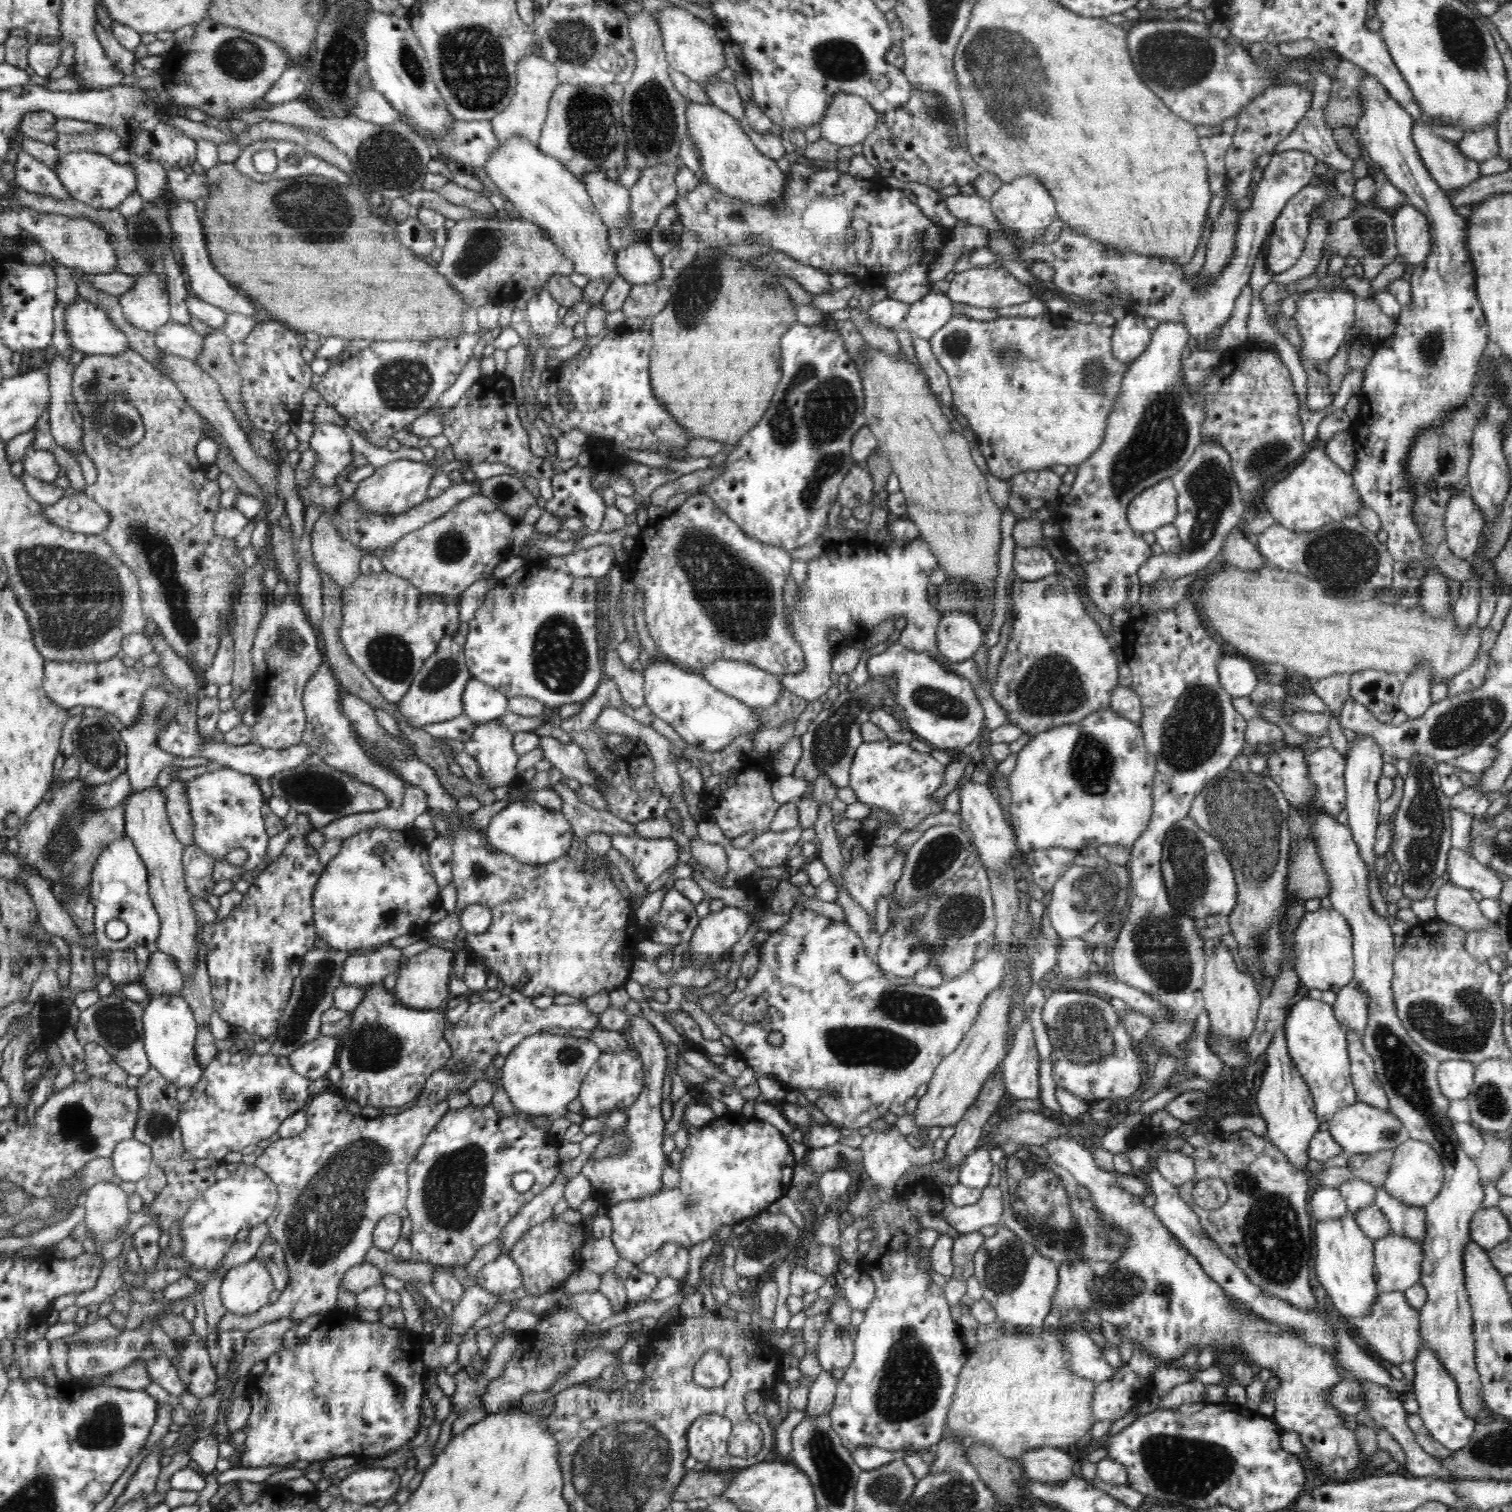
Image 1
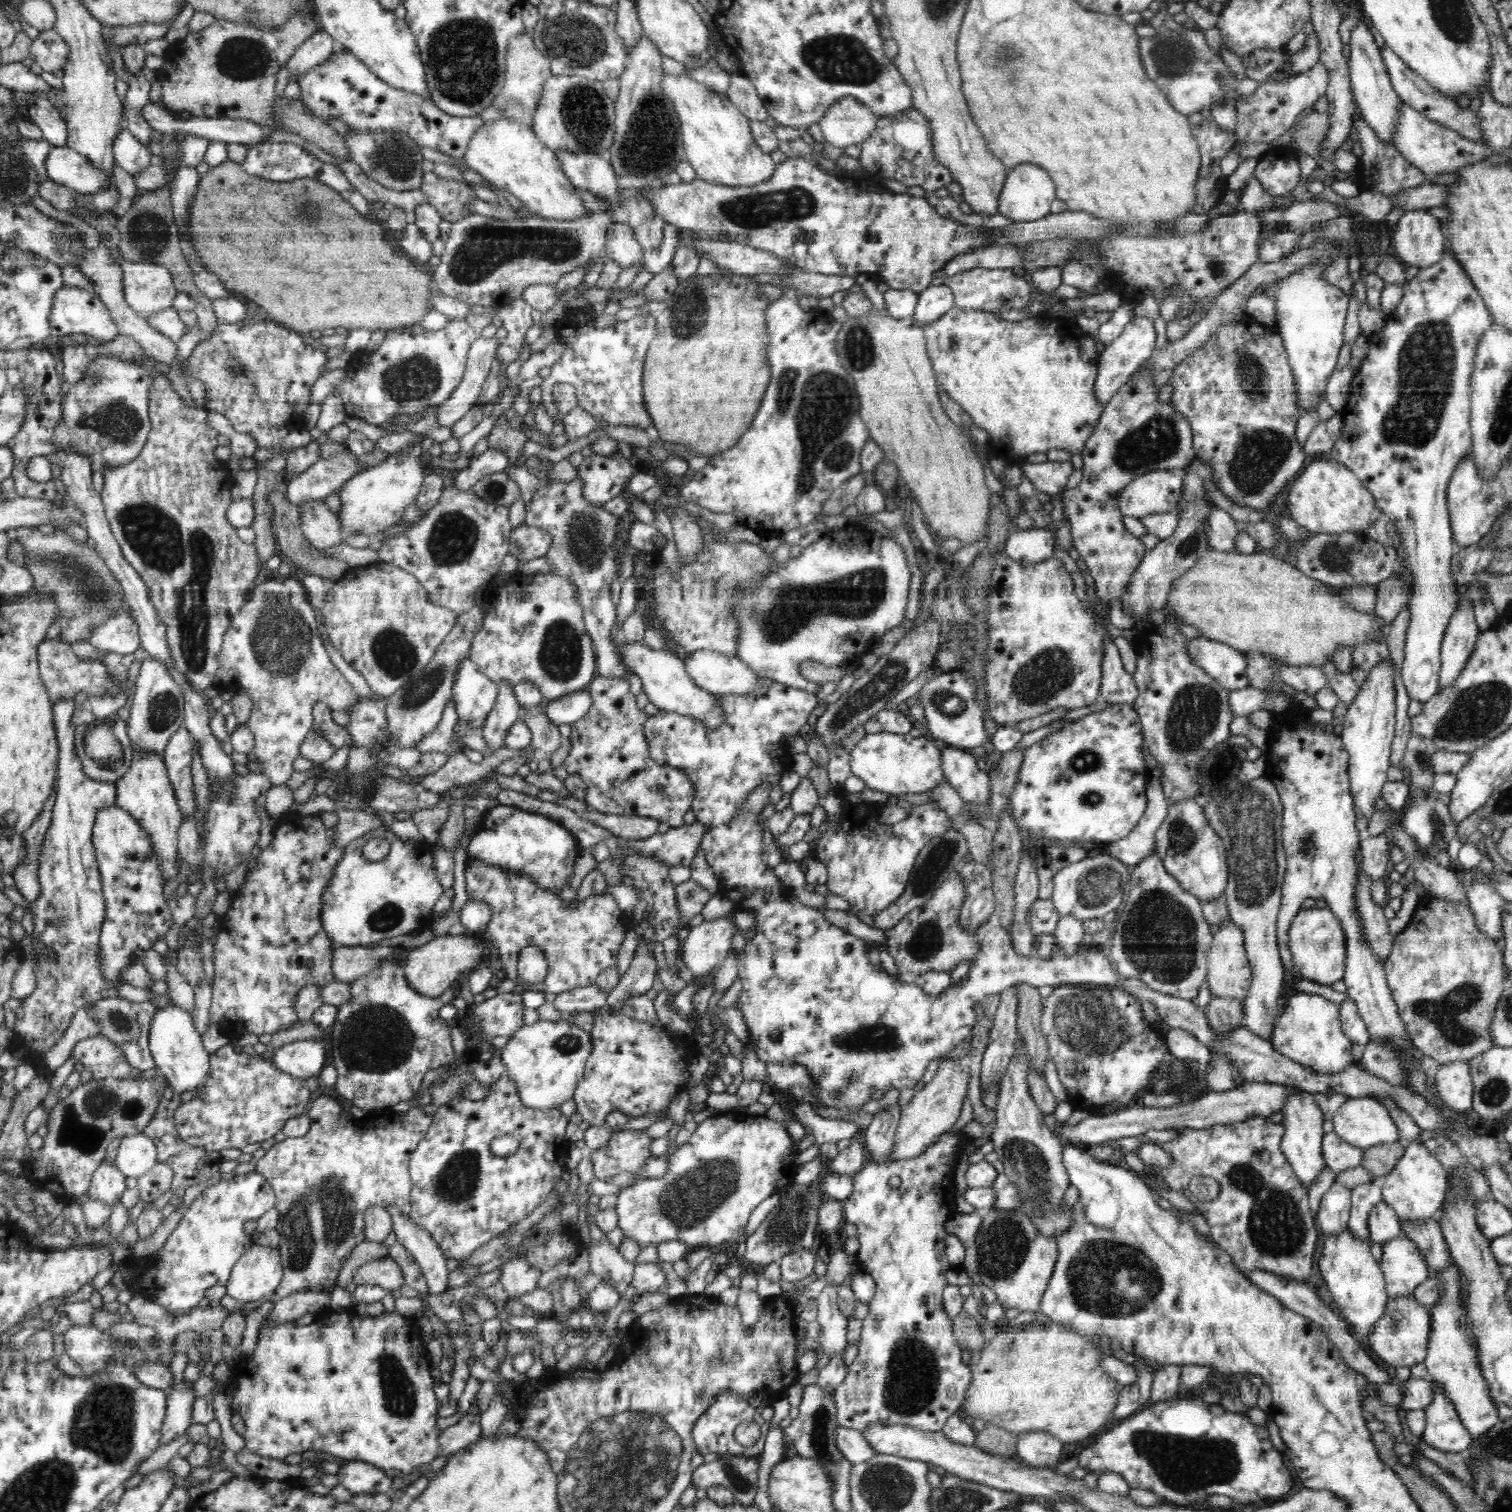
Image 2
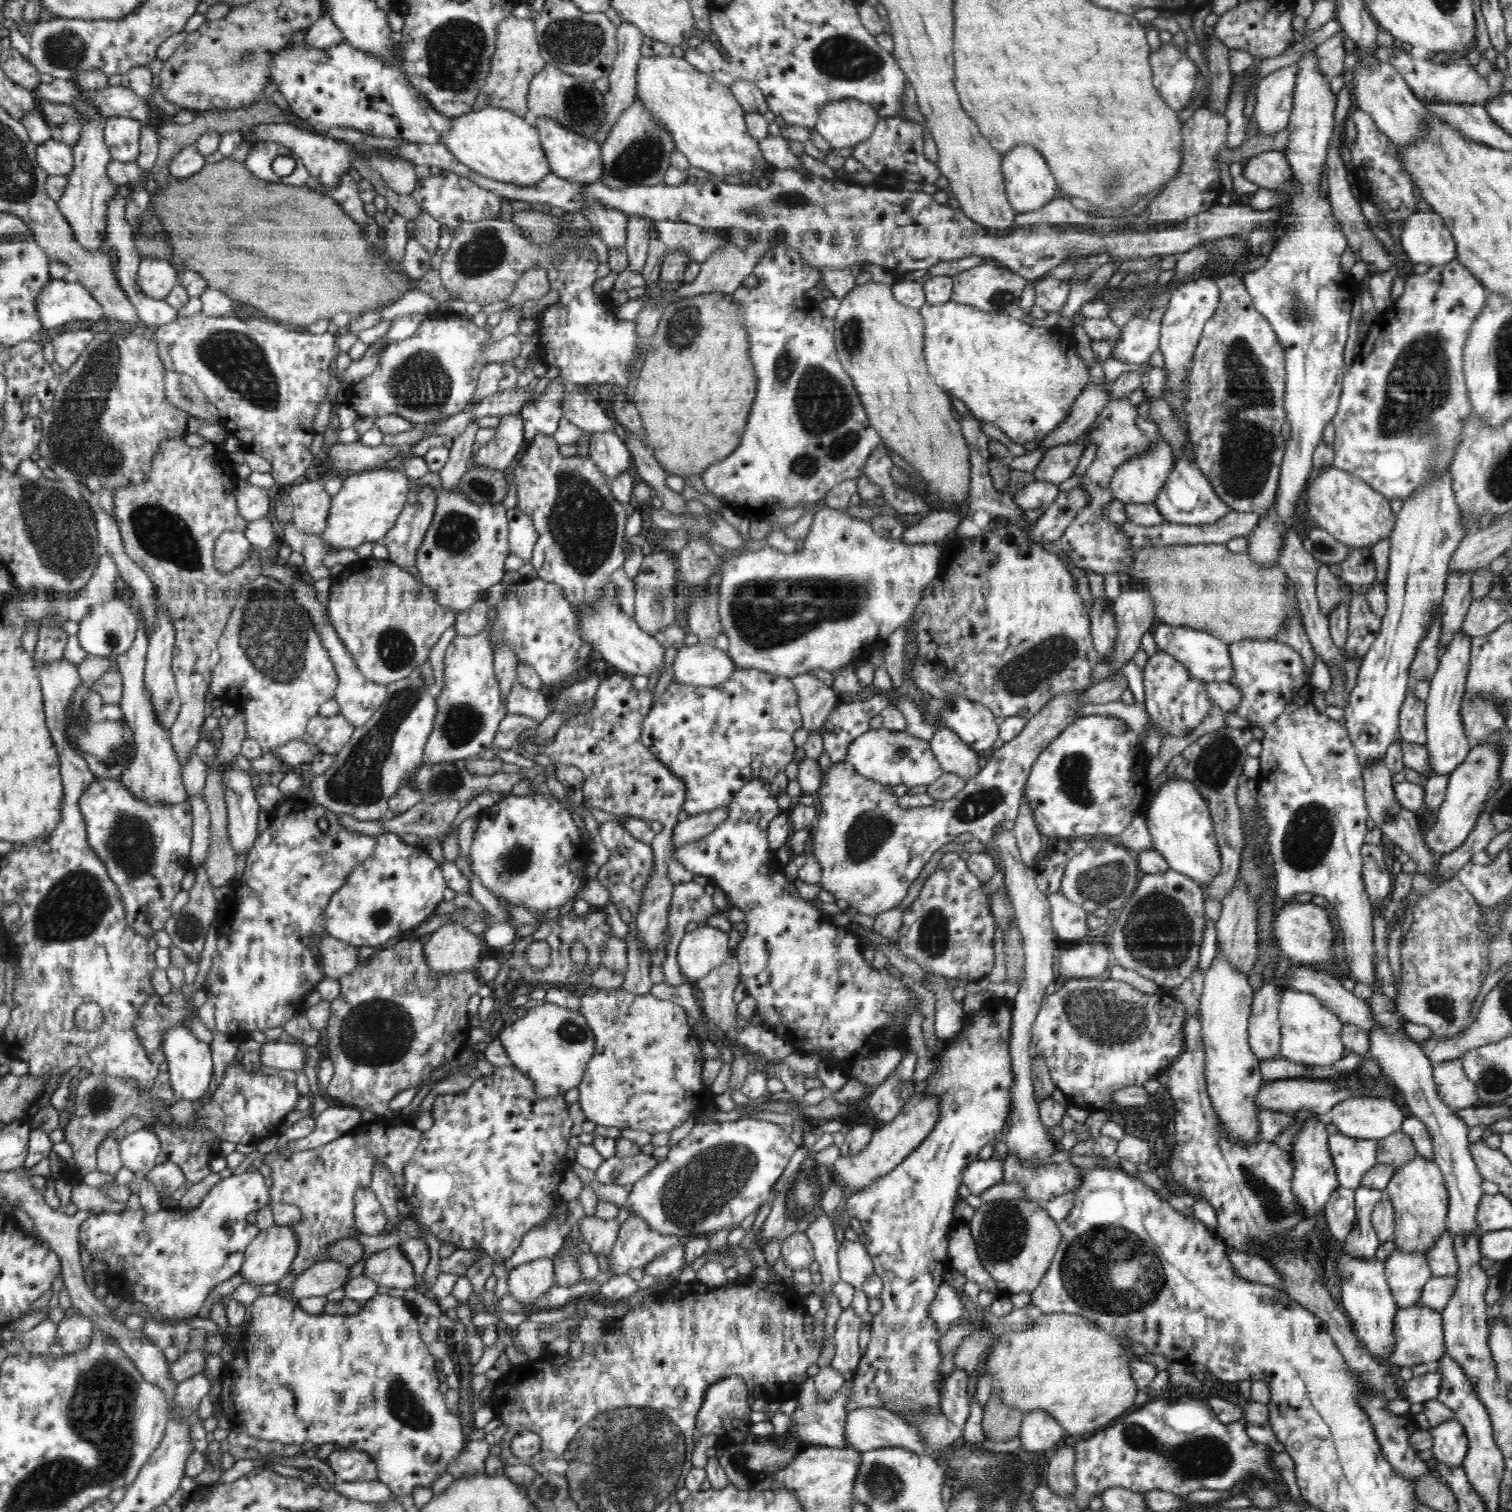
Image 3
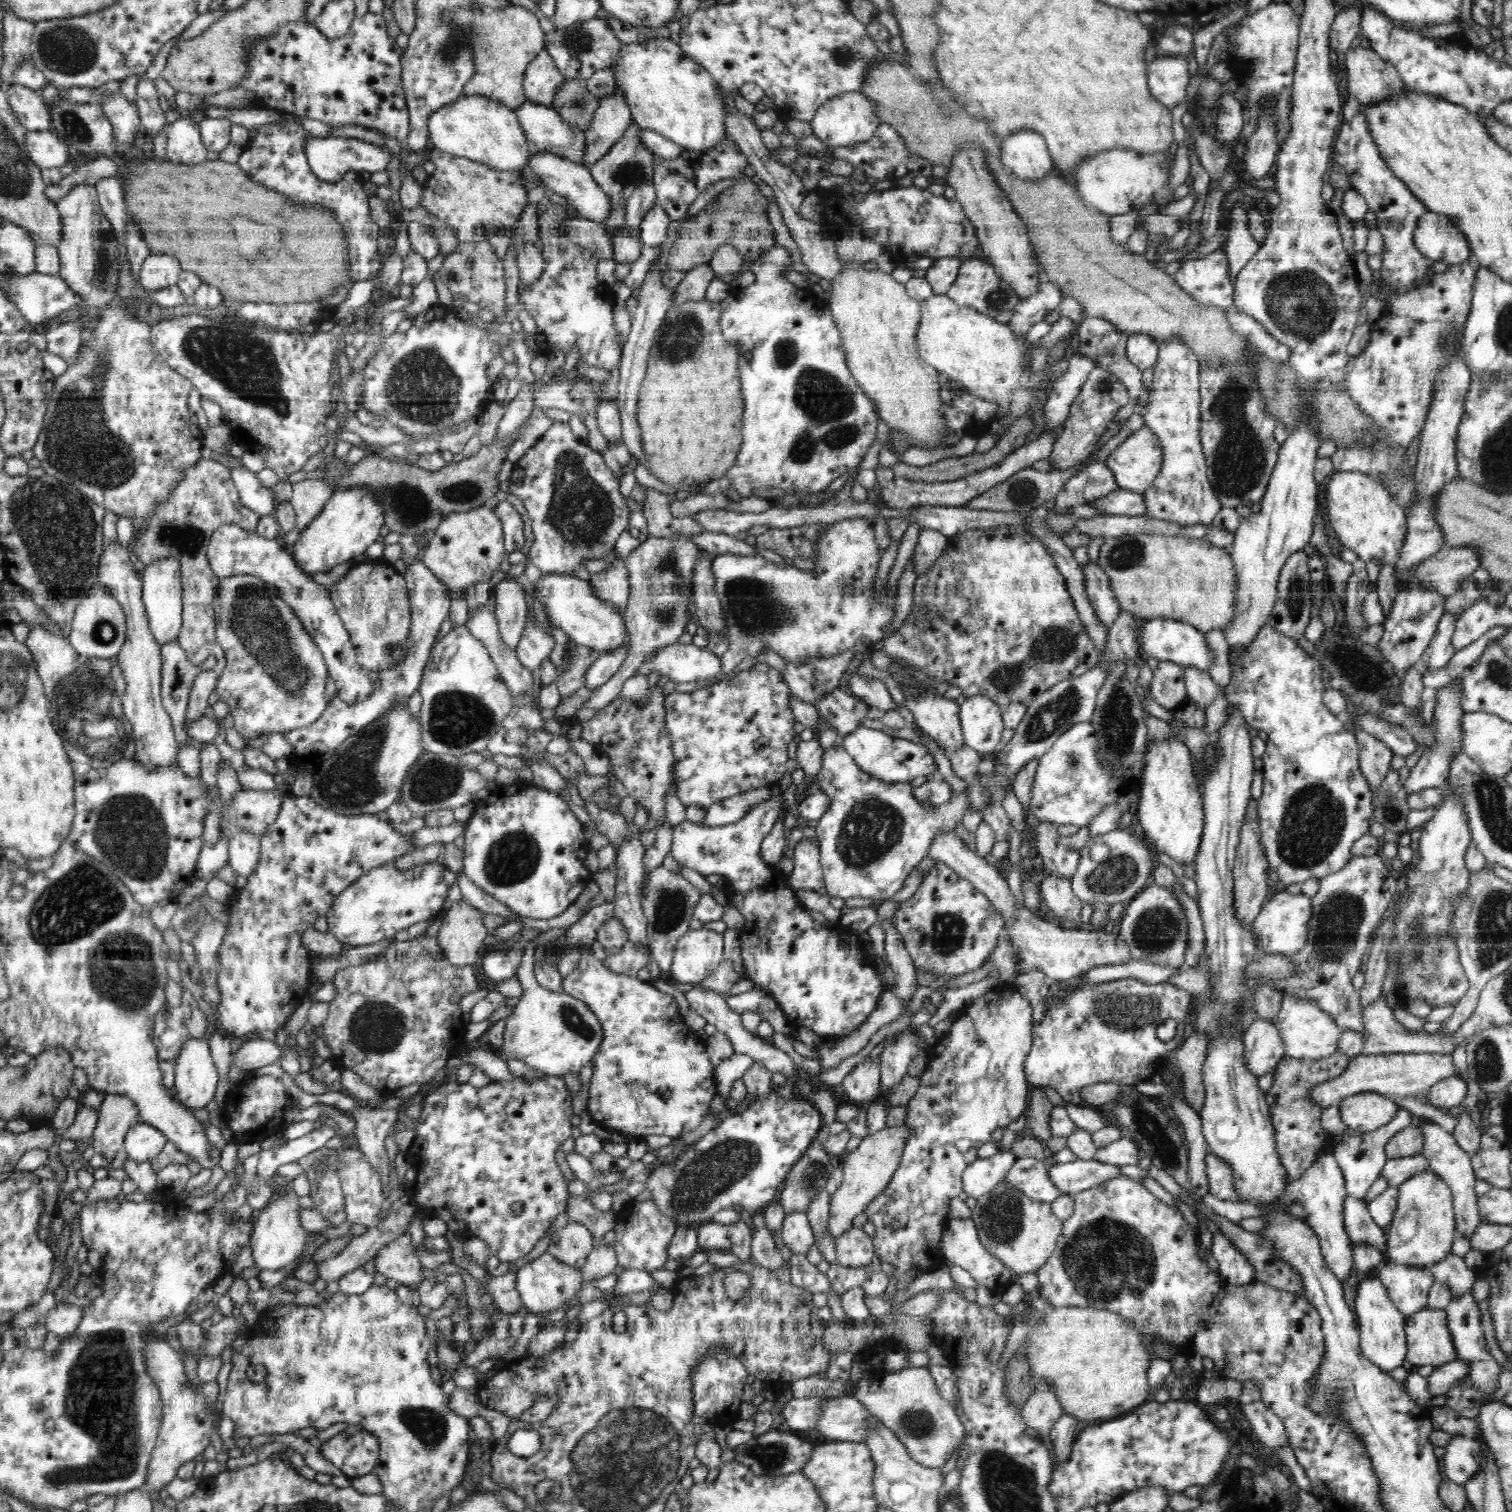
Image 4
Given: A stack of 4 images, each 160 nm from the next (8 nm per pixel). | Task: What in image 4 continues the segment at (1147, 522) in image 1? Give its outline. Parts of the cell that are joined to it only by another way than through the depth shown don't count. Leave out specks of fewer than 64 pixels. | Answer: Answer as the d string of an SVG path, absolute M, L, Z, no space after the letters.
M1145 424L1136 432L1130 434L1105 460L1108 469L1114 473L1117 488L1143 495L1154 484L1154 480L1161 472L1164 458L1162 450L1158 437Z

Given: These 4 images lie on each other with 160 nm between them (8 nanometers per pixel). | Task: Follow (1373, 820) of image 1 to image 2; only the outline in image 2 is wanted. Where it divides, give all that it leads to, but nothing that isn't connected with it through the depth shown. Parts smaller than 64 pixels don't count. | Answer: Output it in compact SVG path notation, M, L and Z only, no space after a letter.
M1391 658L1386 662L1376 664L1355 702L1348 707L1348 712L1342 719L1343 726L1338 730L1342 743L1350 756L1348 767L1350 792L1358 819L1370 819L1375 814L1378 794L1381 794L1383 784L1388 782L1386 774L1391 766L1391 747L1396 728L1397 693L1394 674L1395 668Z

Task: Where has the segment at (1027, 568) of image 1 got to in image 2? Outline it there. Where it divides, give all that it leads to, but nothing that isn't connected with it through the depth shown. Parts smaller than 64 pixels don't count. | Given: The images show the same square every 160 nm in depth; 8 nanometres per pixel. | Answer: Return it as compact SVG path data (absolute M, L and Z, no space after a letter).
M1052 523L1046 530L1033 529L1012 531L1006 540L1005 553L1022 566L1038 564L1054 555L1056 542L1055 529Z

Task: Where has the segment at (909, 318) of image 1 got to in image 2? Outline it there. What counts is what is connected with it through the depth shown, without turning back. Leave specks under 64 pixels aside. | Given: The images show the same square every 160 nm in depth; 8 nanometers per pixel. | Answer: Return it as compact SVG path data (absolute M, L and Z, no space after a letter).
M930 285L918 295L918 300L913 312L913 319L920 327L933 324L940 316L944 316L950 308L955 306L953 292L948 285Z

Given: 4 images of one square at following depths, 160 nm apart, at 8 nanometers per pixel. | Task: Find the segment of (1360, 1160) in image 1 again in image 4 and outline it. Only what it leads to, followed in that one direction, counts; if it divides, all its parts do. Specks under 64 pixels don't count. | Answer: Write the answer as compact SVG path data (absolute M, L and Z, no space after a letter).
M1415 1123L1397 1132L1387 1143L1385 1153L1389 1159L1420 1155L1424 1150L1421 1123Z

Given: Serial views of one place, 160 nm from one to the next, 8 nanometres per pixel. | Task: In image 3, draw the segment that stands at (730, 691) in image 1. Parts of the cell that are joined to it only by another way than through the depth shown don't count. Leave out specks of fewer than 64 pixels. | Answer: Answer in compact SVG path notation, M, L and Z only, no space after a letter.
M702 642L684 645L676 654L671 667L678 683L718 687L738 670L727 652Z

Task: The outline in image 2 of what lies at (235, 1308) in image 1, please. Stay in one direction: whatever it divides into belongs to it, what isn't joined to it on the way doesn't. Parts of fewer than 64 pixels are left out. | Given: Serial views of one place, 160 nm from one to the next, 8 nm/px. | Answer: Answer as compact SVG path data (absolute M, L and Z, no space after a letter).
M248 1246L226 1281L227 1296L244 1303L274 1297L282 1277L278 1248Z

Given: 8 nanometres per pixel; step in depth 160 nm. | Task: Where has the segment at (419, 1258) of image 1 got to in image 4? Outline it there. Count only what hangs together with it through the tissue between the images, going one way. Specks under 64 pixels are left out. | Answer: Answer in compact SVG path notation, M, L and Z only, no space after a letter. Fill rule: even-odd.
M543 1075L543 1077L530 1078L526 1076L514 1077L512 1080L490 1081L482 1088L476 1088L469 1082L458 1084L449 1082L440 1085L434 1092L423 1098L423 1111L416 1122L416 1140L412 1143L412 1160L408 1162L408 1171L405 1180L405 1198L410 1200L413 1213L421 1214L425 1219L440 1219L447 1224L447 1231L462 1238L478 1238L486 1242L489 1250L498 1257L501 1262L513 1262L528 1254L534 1248L536 1242L541 1240L551 1228L553 1221L559 1214L564 1213L569 1200L569 1191L564 1175L560 1171L556 1154L561 1150L562 1143L572 1134L572 1093L566 1087L562 1077ZM522 1203L522 1212L514 1214L512 1206Z

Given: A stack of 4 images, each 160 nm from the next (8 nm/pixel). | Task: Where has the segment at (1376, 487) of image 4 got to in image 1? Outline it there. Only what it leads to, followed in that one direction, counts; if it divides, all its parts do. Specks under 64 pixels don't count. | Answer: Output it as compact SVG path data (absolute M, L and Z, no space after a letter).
M1314 447L1304 456L1304 460L1294 468L1283 480L1279 480L1266 491L1262 501L1268 512L1276 519L1277 523L1293 531L1313 531L1328 523L1338 522L1346 517L1356 517L1358 509L1364 505L1361 496L1355 489L1353 476L1346 474L1336 464L1325 448Z

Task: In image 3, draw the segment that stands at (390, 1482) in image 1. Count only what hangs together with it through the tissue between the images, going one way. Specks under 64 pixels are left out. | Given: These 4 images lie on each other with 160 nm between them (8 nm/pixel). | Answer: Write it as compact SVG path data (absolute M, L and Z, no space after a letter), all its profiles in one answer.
M361 1450L332 1451L326 1462L329 1464L336 1478L346 1482L374 1482L378 1480L377 1466L369 1458L369 1454Z

